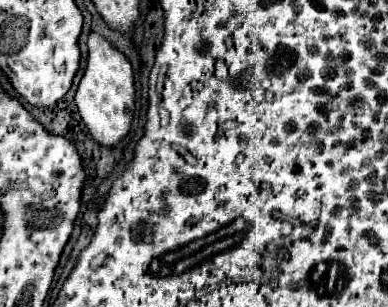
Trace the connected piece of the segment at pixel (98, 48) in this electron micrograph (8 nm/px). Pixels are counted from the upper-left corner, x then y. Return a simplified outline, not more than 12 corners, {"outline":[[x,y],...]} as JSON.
{"outline":[[90,32],[74,102],[94,140],[114,146],[134,110],[132,66]]}

